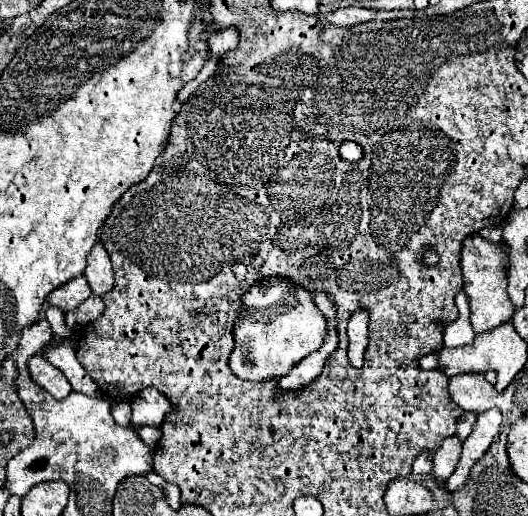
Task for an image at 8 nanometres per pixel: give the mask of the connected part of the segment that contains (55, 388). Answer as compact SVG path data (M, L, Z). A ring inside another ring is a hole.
M41 354L31 356L29 374L31 374L31 380L35 380L35 384L45 388L57 400L63 400L72 391L67 378L63 376L63 372L57 370L55 366L51 366Z

